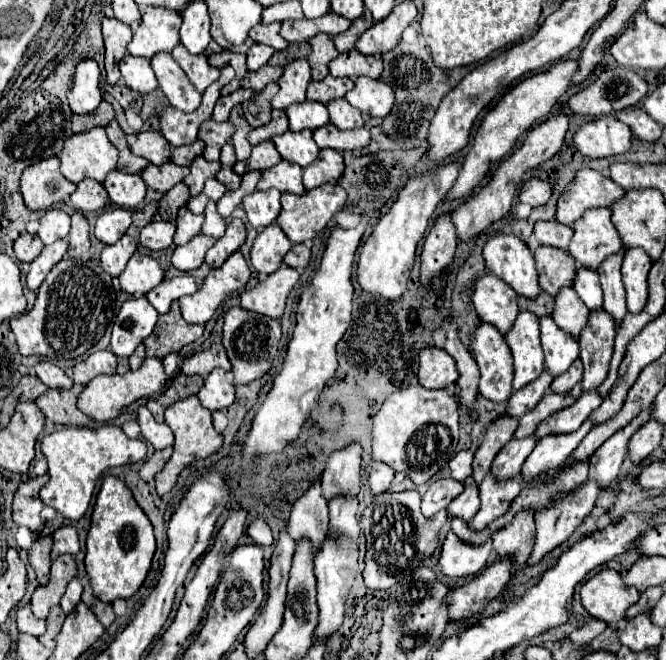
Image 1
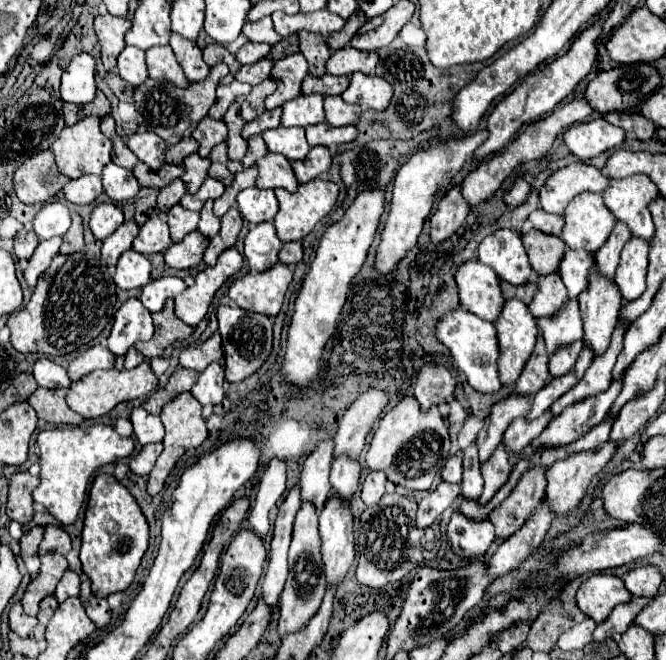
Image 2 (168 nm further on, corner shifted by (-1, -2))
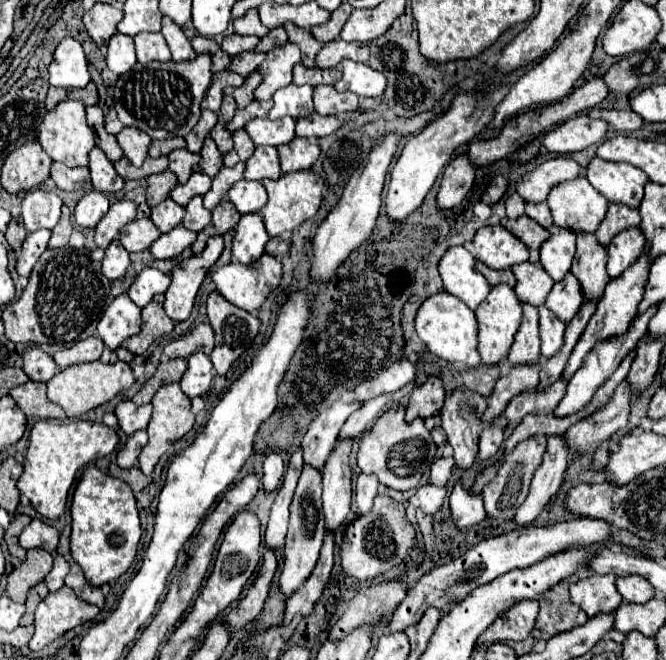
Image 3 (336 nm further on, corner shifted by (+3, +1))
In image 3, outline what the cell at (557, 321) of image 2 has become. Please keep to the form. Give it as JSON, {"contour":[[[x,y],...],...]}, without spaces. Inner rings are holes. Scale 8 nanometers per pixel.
{"contour":[[[571,273],[561,283],[553,285],[553,291],[549,293],[549,299],[545,301],[547,309],[563,323],[569,323],[579,313],[581,303],[583,303],[581,285]]]}

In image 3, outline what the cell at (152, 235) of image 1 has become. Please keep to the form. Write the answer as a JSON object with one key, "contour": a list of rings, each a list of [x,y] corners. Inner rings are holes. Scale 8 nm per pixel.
{"contour":[[[149,217],[147,219],[135,219],[135,221],[131,221],[119,233],[119,241],[123,243],[123,247],[129,253],[149,249],[157,237],[161,237],[161,231],[157,231],[155,223]]]}

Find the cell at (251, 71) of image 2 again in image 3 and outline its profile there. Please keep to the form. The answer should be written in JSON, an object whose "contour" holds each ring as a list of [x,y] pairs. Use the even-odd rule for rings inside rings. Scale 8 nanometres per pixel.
{"contour":[[[247,51],[247,53],[241,53],[241,55],[233,57],[229,69],[235,71],[235,73],[239,73],[239,75],[243,75],[243,77],[247,77],[249,73],[257,71],[257,67],[263,63],[263,59],[265,59],[265,53]]]}

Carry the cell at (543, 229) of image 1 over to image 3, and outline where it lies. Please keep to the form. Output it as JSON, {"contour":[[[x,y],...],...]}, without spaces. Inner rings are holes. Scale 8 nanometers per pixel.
{"contour":[[[527,203],[525,205],[525,213],[535,219],[539,225],[543,225],[545,229],[553,227],[553,219],[551,219],[551,211],[547,203]]]}

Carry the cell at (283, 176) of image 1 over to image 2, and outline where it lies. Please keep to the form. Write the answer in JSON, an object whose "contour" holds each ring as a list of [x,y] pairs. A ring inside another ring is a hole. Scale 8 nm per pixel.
{"contour":[[[265,154],[255,162],[259,176],[255,186],[259,188],[285,188],[285,190],[297,190],[299,182],[293,174],[293,168],[287,158],[281,158],[281,154]]]}

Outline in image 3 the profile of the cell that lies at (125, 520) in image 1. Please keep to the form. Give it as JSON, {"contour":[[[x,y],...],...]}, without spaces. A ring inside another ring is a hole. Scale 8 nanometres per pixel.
{"contour":[[[87,467],[73,493],[71,517],[71,555],[73,561],[83,569],[85,579],[93,587],[101,587],[119,579],[131,567],[141,537],[141,525],[131,487],[121,479],[101,473],[97,467]]]}

